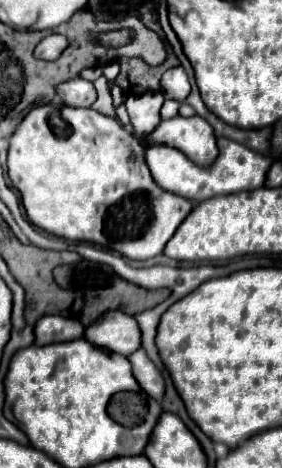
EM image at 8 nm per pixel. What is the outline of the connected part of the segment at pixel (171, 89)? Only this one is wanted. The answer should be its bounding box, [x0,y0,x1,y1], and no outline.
[161,66,189,100]

